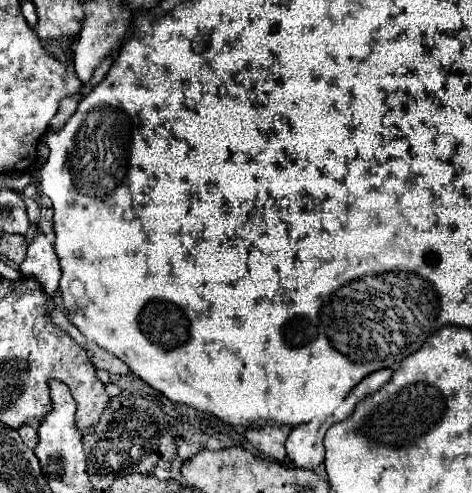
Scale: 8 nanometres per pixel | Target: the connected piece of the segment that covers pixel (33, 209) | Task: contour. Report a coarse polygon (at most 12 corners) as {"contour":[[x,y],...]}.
{"contour":[[22,191],[18,195],[24,199],[28,217],[34,225],[40,221],[38,201],[26,197]]}

